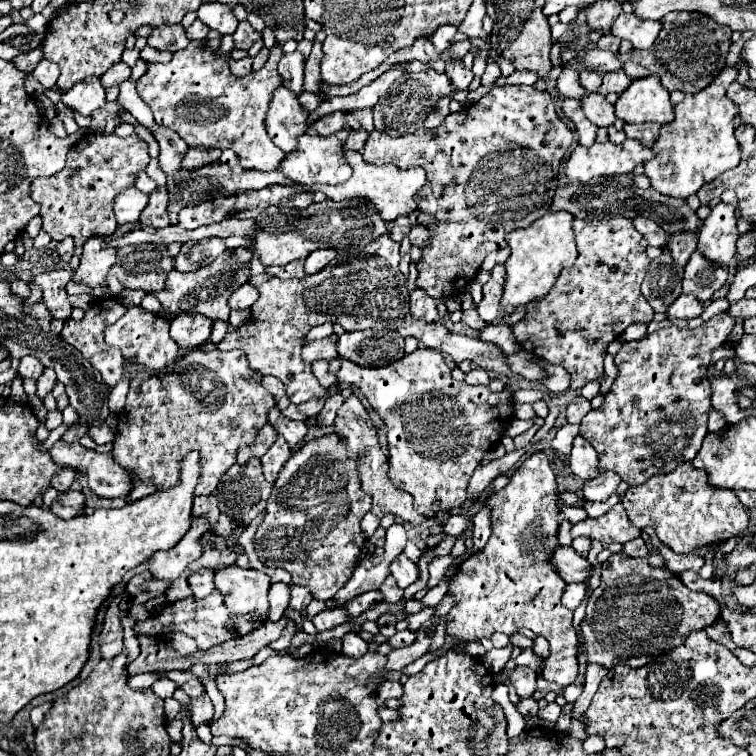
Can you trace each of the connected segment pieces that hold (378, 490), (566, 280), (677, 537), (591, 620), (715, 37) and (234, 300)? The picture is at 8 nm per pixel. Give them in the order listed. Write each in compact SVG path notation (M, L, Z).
M350 396L342 408L338 410L336 416L336 434L346 442L350 456L358 458L358 468L360 468L360 478L362 478L362 490L368 492L372 496L372 510L362 518L362 532L366 536L372 536L376 532L376 528L380 526L380 520L384 514L394 514L404 522L410 524L422 524L424 520L428 520L426 516L422 516L420 512L414 510L412 506L412 496L394 488L394 484L388 478L388 460L384 456L384 452L380 450L378 438L376 438L376 428L366 412L366 408L362 406L362 402L358 400L358 396Z
M628 218L574 220L574 232L578 244L574 266L560 272L548 296L542 302L534 302L526 316L512 326L512 332L532 356L564 366L572 376L570 388L580 390L604 374L608 344L620 338L630 324L648 324L654 318L654 310L640 292L650 258L640 244L640 232Z
M680 464L674 472L670 474L662 474L662 476L652 476L646 484L642 486L630 486L624 500L622 500L628 516L630 516L630 522L636 526L636 528L646 528L646 526L652 526L656 536L660 538L662 544L666 544L672 552L676 554L690 554L694 552L696 548L702 548L702 546L718 546L722 542L726 542L728 538L740 538L744 536L744 530L746 526L750 524L752 516L750 516L750 510L746 510L740 500L736 498L734 492L730 490L714 490L710 484L708 484L708 476L704 470L696 470L692 464Z
M624 552L612 554L602 564L602 584L592 592L586 606L586 618L582 622L584 648L588 652L586 662L594 662L604 668L614 668L618 664L642 668L656 656L684 644L690 632L704 630L720 618L720 604L710 594L692 592L668 568L652 568L644 558L632 558Z
M670 12L662 18L662 24L664 28L652 48L632 50L632 56L624 64L624 72L630 78L658 74L668 92L682 90L686 94L696 94L704 90L724 70L732 30L698 12Z
M244 284L244 286L240 286L234 294L232 294L232 298L230 298L230 308L232 310L246 310L246 308L250 308L256 300L258 300L258 290L252 286L252 284Z

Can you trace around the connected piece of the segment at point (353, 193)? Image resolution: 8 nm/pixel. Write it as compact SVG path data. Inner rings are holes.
M348 150L346 152L346 160L354 170L354 176L338 186L318 186L318 188L310 188L310 192L322 190L328 198L340 202L344 198L368 198L370 204L374 204L374 208L380 212L380 216L386 222L394 222L398 216L408 216L412 212L418 212L416 206L416 194L418 190L422 190L422 186L428 184L426 172L422 168L410 168L410 170L398 170L392 164L384 164L384 166L374 166L364 162L360 152Z

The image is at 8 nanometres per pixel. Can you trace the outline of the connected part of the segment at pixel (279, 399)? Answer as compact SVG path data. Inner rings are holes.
M264 376L264 378L262 378L262 386L274 396L274 400L276 400L276 404L278 404L280 408L284 408L284 406L288 404L286 394L284 394L284 388L282 388L282 382L280 382L278 378L274 378L274 376Z

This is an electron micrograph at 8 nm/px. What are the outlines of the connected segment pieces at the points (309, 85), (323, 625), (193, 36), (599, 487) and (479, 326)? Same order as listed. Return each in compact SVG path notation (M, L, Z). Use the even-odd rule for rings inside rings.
M314 42L312 46L312 54L306 62L306 78L304 78L304 88L308 92L314 92L318 96L322 96L322 92L318 90L318 84L320 84L320 60L322 60L322 44L320 42Z
M326 608L326 610L322 610L320 614L316 614L312 618L312 622L314 622L314 626L316 626L318 632L336 628L336 626L348 622L348 620L350 620L350 616L342 608Z
M196 20L190 28L186 28L188 40L204 40L206 34L208 34L208 28L206 28L206 24L202 24L200 20Z
M602 472L598 478L586 480L584 498L592 502L606 502L612 494L616 494L616 488L620 482L622 478L616 472Z
M476 310L463 311L462 321L477 332L481 332L488 325L478 316Z

